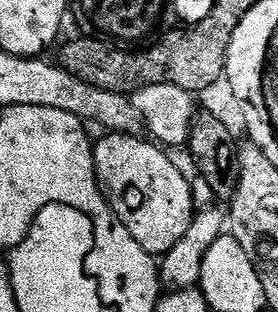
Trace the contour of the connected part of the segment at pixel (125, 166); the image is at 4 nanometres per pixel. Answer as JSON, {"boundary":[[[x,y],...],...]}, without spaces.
{"boundary":[[[109,133],[104,140],[95,143],[92,148],[92,160],[96,166],[96,183],[100,186],[104,200],[112,206],[112,212],[120,218],[122,225],[130,229],[130,237],[134,237],[134,241],[142,245],[144,252],[153,257],[162,257],[166,252],[172,251],[174,245],[182,241],[186,229],[190,229],[194,218],[192,185],[189,176],[184,176],[172,164],[172,159],[167,154],[171,155],[147,138],[115,133]]]}

